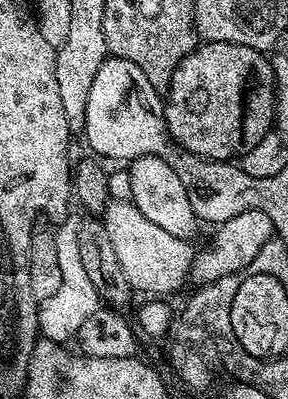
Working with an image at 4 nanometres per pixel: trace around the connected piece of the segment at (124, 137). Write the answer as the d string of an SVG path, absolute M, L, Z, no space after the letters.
M108 56L101 63L101 71L97 71L93 88L89 91L85 136L100 154L95 153L103 159L112 157L115 161L130 163L139 157L160 157L169 163L169 167L177 171L177 179L185 183L185 191L196 218L203 222L206 217L215 217L215 173L219 173L219 169L187 169L187 165L191 165L197 155L186 153L171 140L167 123L163 119L164 108L160 90L155 89L149 79L145 79L145 71L141 71L137 63Z

